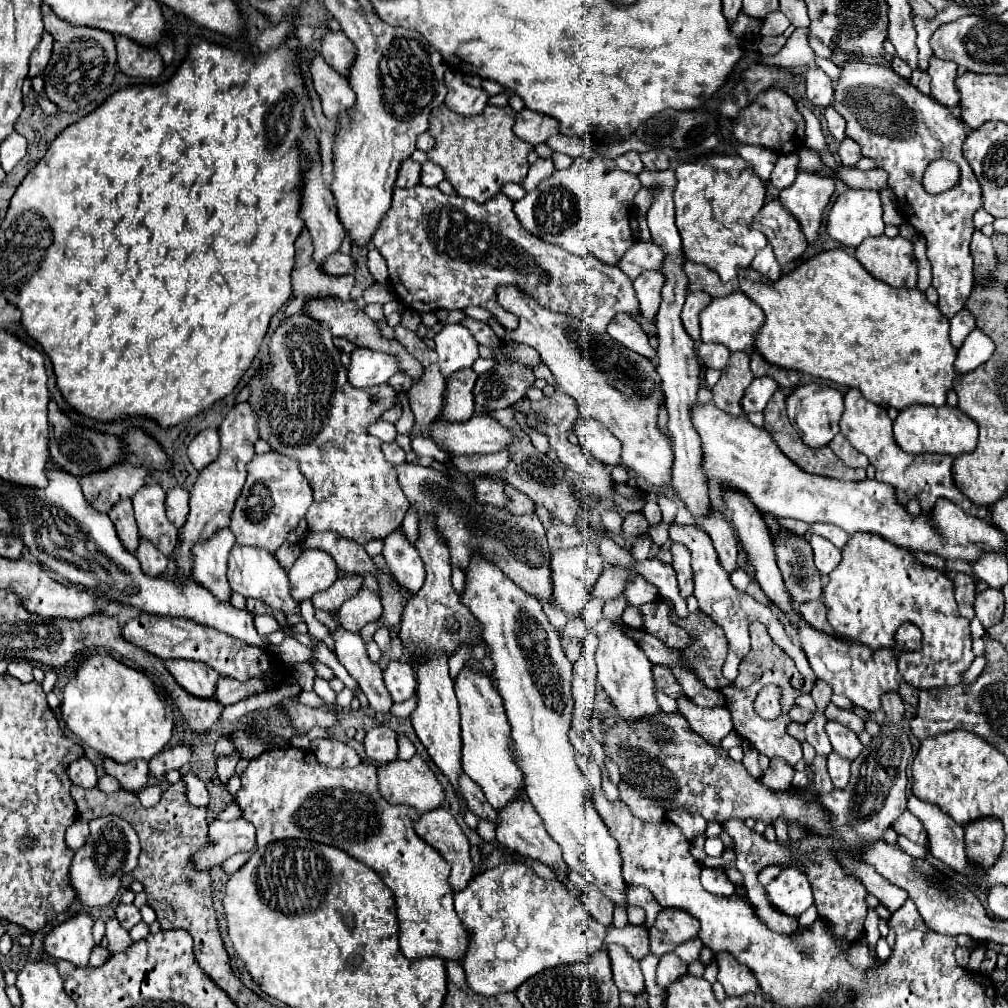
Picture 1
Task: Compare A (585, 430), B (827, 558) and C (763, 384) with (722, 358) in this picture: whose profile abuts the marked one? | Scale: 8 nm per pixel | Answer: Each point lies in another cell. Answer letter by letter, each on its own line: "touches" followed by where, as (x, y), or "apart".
A: apart
B: apart
C: apart

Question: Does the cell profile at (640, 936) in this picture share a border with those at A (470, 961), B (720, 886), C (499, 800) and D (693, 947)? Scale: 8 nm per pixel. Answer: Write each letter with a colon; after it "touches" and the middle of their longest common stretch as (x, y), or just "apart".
A: touches (605, 936)
B: apart
C: apart
D: apart

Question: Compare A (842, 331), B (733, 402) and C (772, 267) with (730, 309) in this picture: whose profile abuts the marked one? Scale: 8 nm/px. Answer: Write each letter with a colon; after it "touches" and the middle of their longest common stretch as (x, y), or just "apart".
A: touches (762, 311)
B: touches (740, 351)
C: apart

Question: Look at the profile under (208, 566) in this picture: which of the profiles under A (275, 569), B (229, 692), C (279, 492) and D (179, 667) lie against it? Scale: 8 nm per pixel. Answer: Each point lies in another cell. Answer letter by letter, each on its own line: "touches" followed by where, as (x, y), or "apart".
A: touches (227, 567)
B: apart
C: touches (232, 533)
D: apart

